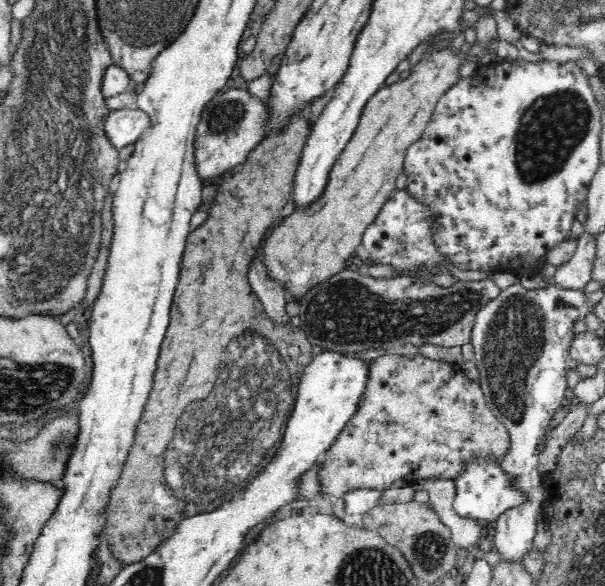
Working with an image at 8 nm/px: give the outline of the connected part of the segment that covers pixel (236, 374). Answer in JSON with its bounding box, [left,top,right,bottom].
[103,108,313,566]

